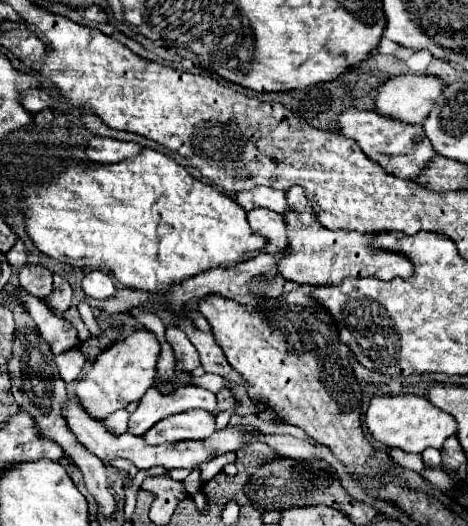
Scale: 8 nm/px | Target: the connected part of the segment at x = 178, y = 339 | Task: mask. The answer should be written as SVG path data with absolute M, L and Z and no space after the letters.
M174 325L166 327L166 341L170 343L174 357L176 357L176 367L178 371L192 371L200 365L198 359L198 351L196 347L190 343L190 339L186 337L186 333Z

